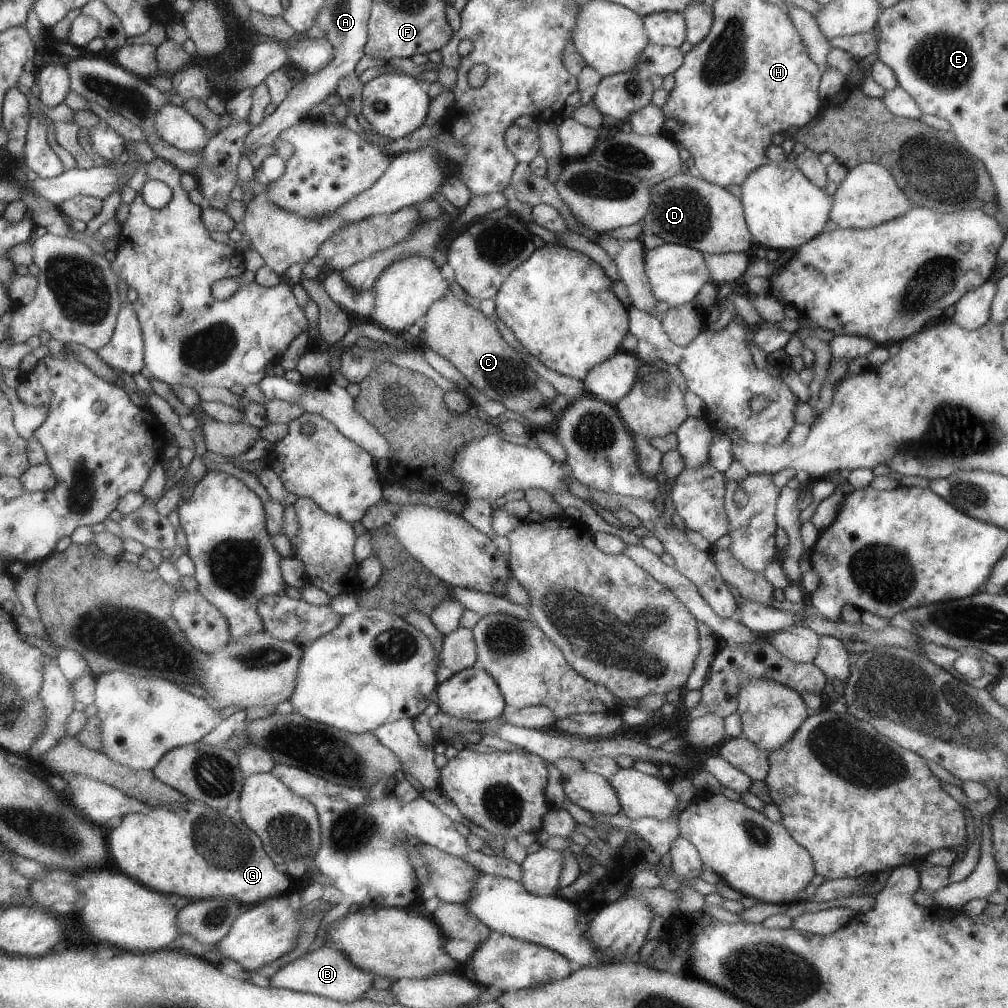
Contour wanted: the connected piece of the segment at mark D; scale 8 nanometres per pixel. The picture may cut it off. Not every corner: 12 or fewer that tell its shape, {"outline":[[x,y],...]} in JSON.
{"outline":[[681,171],[651,186],[643,228],[719,255],[753,240],[739,198]]}

